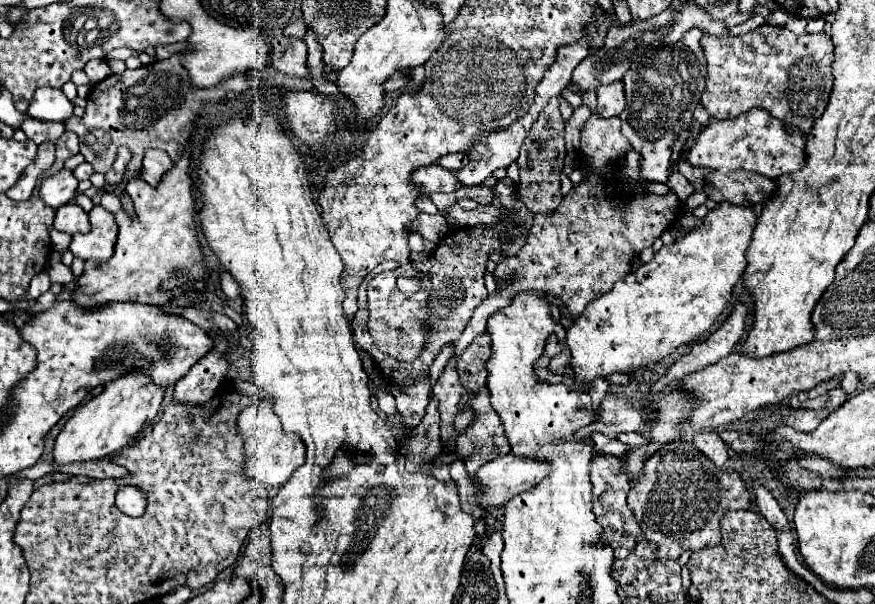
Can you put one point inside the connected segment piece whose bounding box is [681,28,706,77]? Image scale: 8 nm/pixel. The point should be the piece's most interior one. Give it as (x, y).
(691, 39)

